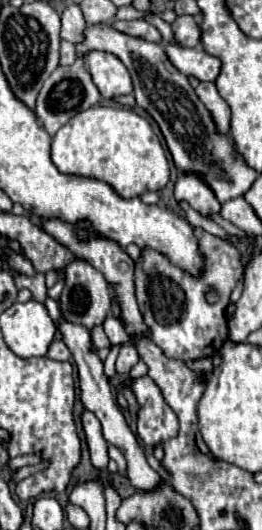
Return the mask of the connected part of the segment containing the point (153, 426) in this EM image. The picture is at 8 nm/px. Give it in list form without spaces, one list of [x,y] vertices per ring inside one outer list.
[[[151,377],[125,379],[123,387],[129,387],[139,403],[137,435],[147,447],[157,447],[179,433],[179,419]]]

